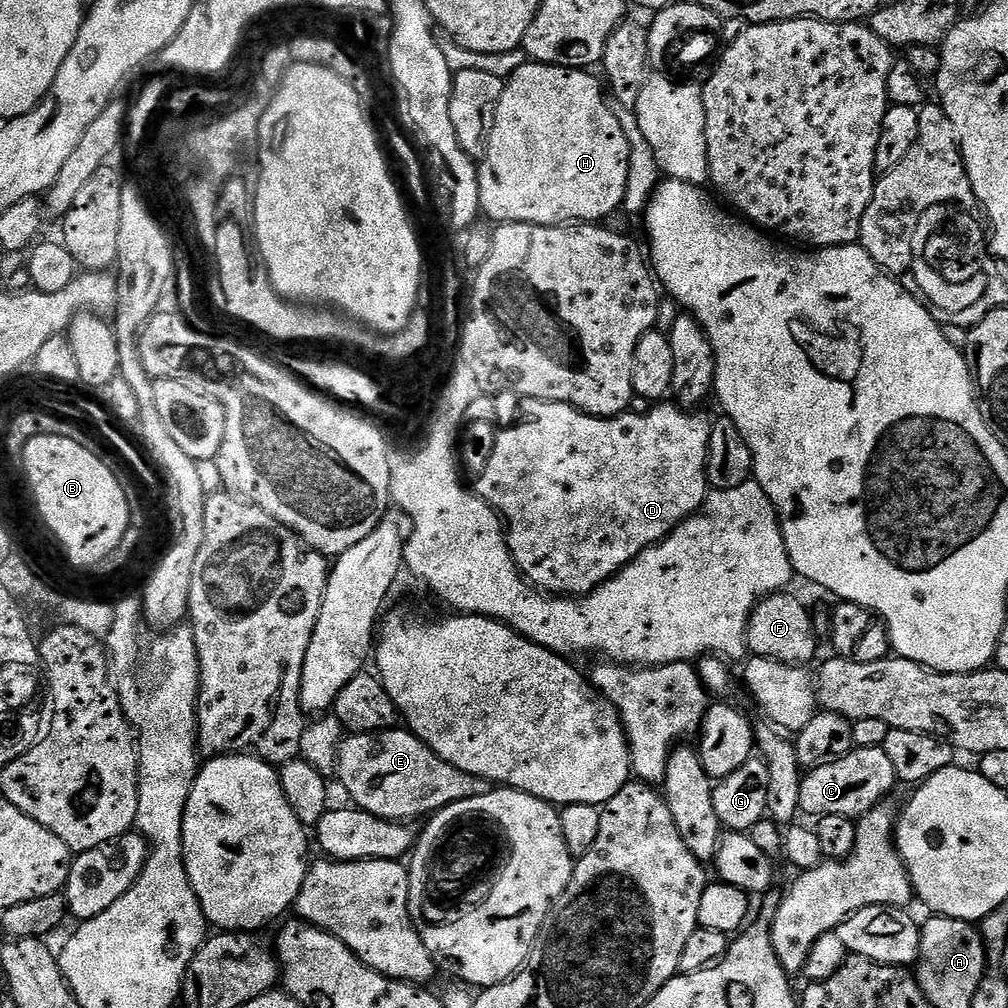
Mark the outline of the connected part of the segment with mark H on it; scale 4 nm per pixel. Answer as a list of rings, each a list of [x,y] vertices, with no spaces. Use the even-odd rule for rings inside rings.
[[[524,62],[512,77],[507,77],[498,114],[494,114],[488,149],[478,164],[480,211],[488,220],[497,225],[567,226],[573,222],[603,221],[603,216],[623,205],[630,146],[618,118],[611,113],[601,81],[599,84],[592,74],[578,68]]]

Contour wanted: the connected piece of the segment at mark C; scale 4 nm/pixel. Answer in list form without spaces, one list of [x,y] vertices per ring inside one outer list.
[[[853,747],[850,754],[840,756],[826,766],[805,771],[802,776],[802,794],[800,810],[806,817],[865,816],[870,809],[877,807],[880,800],[898,781],[894,774],[894,765],[886,758],[883,748]]]

